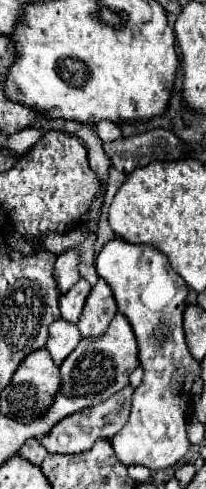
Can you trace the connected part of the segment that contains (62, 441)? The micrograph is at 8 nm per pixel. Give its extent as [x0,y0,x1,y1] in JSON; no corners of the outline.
[39,387,135,453]

